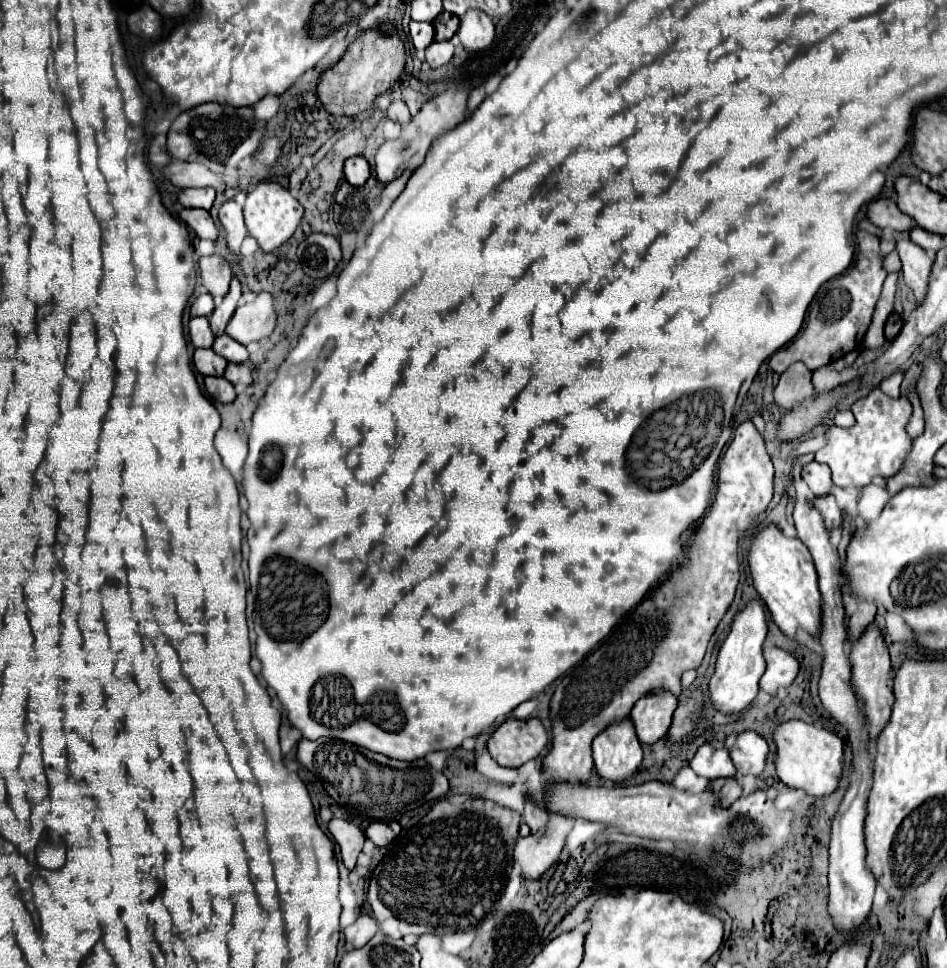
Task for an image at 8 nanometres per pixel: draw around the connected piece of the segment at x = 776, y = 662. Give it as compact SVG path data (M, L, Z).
M765 647L763 655L767 661L767 669L761 677L759 687L769 695L777 695L779 689L789 687L795 681L799 673L799 661L779 647Z

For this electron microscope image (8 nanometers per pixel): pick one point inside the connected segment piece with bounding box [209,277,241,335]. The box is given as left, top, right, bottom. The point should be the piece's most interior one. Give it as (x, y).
(220, 317)

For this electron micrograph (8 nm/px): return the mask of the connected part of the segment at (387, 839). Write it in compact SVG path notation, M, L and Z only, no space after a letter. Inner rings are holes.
M375 821L367 827L365 835L377 845L377 847L387 847L397 835L401 833L401 825L397 821L387 821L387 823L381 823L381 821Z

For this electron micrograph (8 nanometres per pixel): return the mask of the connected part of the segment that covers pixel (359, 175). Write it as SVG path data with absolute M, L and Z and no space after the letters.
M355 155L345 161L345 179L353 187L363 185L369 179L369 175L371 175L371 165L367 163L367 159L363 155Z

